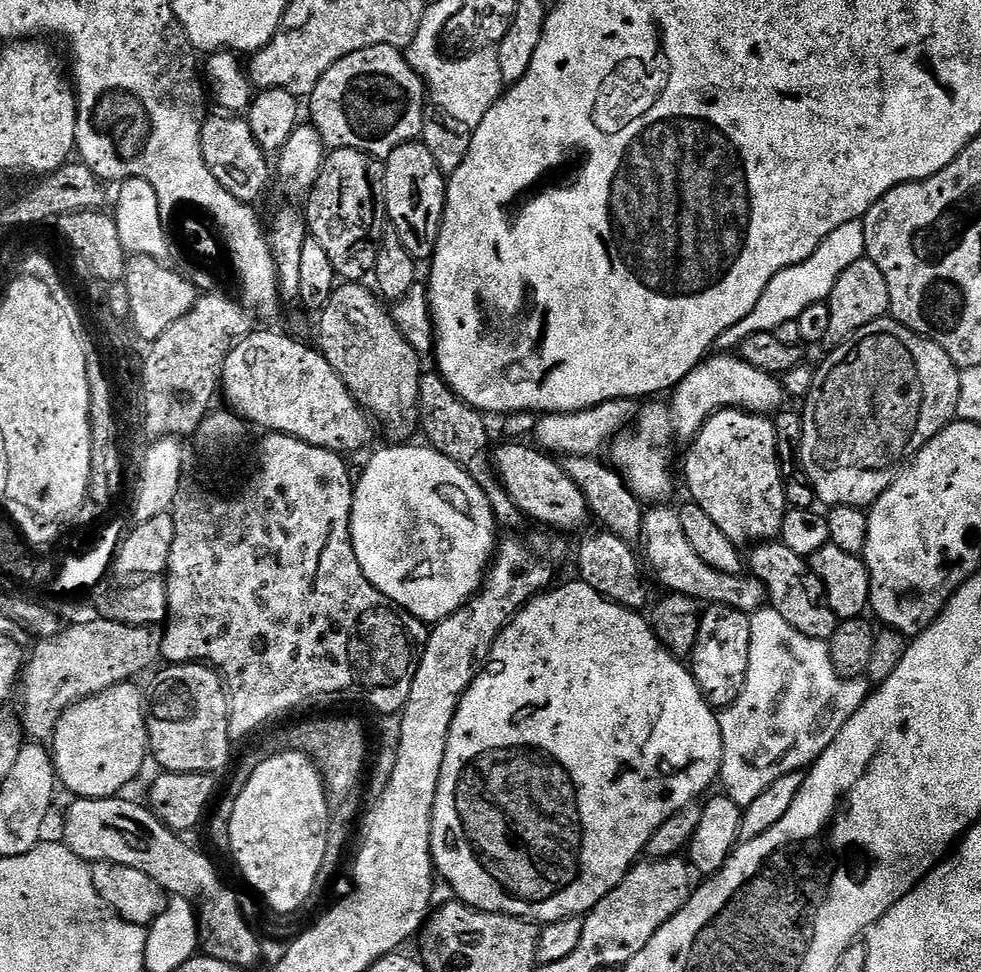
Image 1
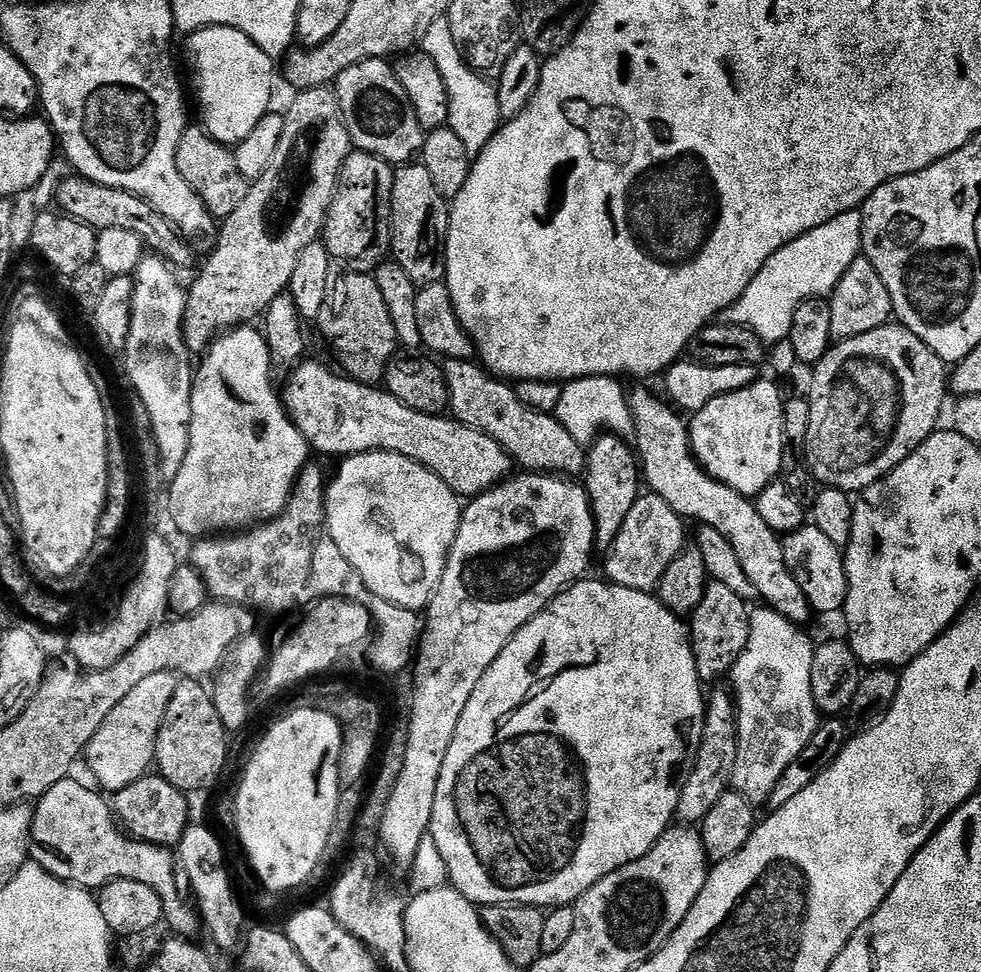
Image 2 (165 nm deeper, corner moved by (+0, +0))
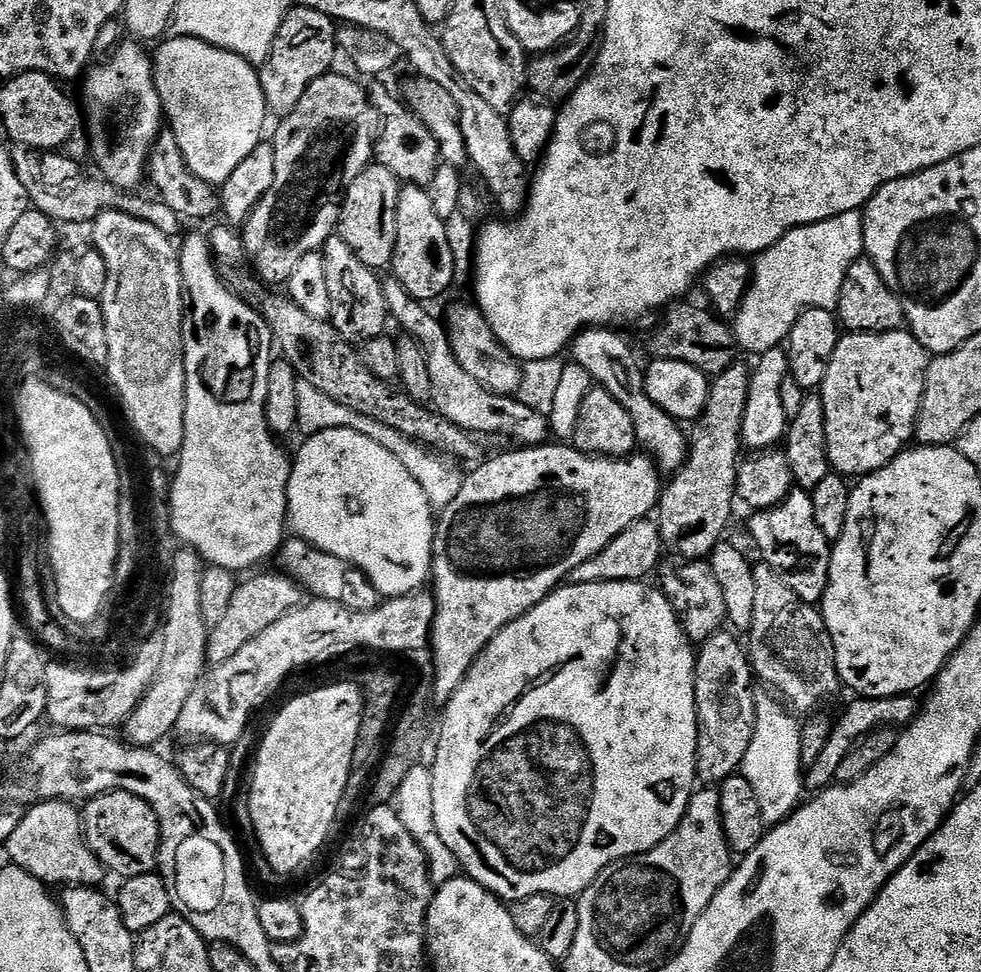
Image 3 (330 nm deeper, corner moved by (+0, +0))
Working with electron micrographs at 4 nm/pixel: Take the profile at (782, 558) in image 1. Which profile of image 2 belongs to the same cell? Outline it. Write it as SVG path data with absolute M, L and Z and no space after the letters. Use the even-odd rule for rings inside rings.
M648 388L628 392L634 448L638 453L643 483L652 487L649 488L651 495L662 498L662 502L667 502L685 521L696 519L700 524L714 526L714 530L730 542L742 571L754 585L756 596L764 599L761 601L767 607L785 616L791 624L804 626L808 619L813 619L814 613L801 587L790 574L790 568L786 566L781 537L770 530L766 522L762 522L762 514L758 514L755 503L749 497L738 494L738 490L730 490L730 486L718 482L704 471L692 453L692 438L685 417L678 414L671 403L661 400Z

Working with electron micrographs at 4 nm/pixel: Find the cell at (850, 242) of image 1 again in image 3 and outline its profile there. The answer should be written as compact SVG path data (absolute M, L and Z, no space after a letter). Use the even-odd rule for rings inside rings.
M860 212L838 214L826 222L807 224L787 232L774 246L755 257L752 282L748 285L748 292L739 310L734 314L737 345L743 351L745 348L746 351L753 352L753 357L759 358L787 341L794 322L798 322L807 308L835 309L840 300L842 282L846 282L846 270L850 270L853 262L864 255L864 218Z

